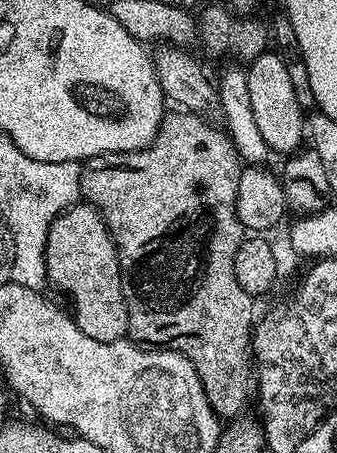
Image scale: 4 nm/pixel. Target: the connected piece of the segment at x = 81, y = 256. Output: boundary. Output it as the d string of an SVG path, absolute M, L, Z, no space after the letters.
M76 203L56 217L45 243L45 263L47 273L53 273L53 279L59 279L81 295L77 297L77 303L69 303L69 313L74 317L76 327L85 331L89 339L113 343L127 337L129 311L121 283L119 251L105 219L94 205Z

